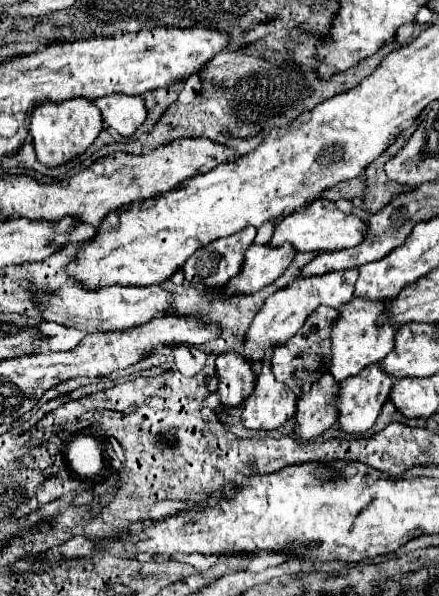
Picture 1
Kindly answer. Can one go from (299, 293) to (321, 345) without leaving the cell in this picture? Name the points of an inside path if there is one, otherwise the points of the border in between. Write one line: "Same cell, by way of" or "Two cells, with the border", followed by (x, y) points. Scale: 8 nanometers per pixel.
Two cells, with the border (279, 346), (285, 346), (285, 343), (288, 343), (289, 339), (292, 339), (301, 330), (307, 317), (317, 307), (328, 305), (338, 310)

